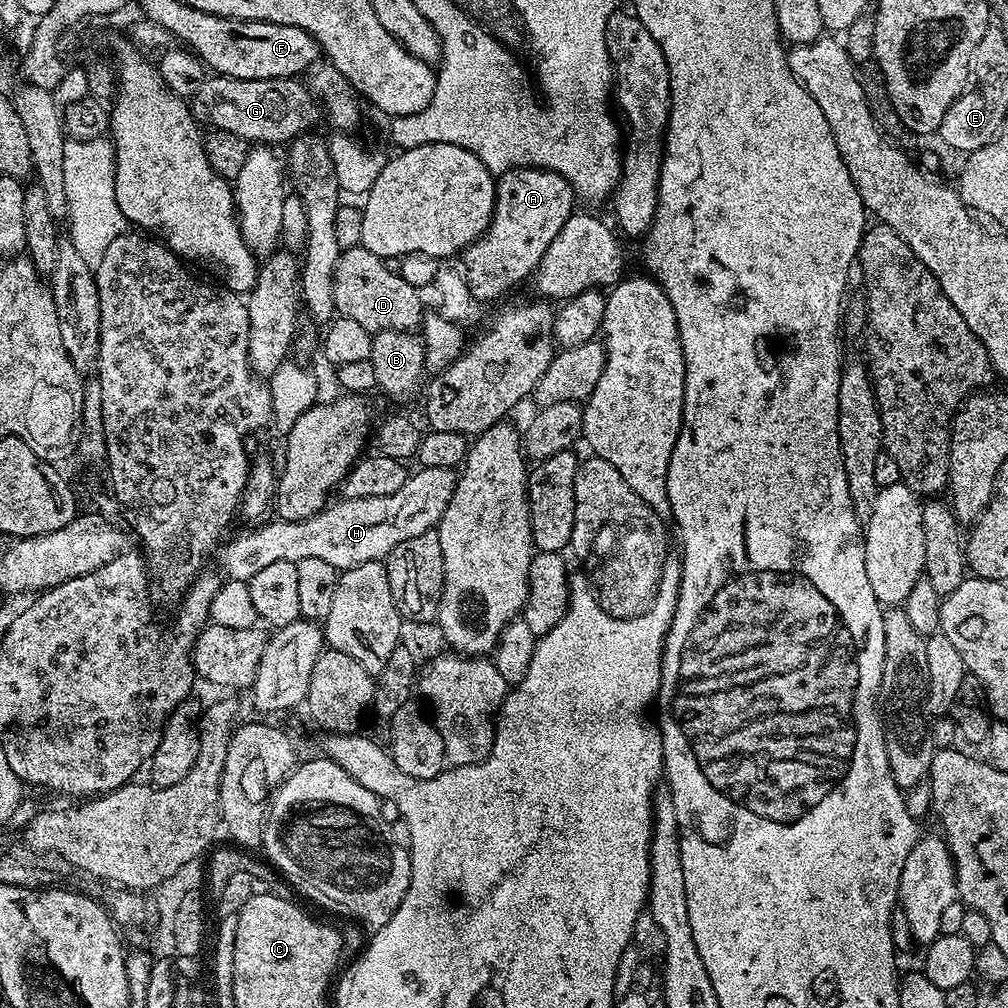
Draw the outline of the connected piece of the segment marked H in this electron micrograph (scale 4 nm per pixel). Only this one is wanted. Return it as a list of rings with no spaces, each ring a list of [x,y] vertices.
[[[417,467],[409,475],[406,486],[395,494],[386,494],[386,498],[340,498],[337,504],[329,503],[321,512],[305,520],[269,519],[253,527],[256,528],[253,532],[234,537],[219,549],[219,571],[227,579],[248,581],[258,574],[258,570],[273,562],[297,564],[302,558],[322,558],[322,562],[330,562],[330,566],[343,570],[362,562],[384,560],[398,542],[431,532],[439,525],[456,489],[457,479],[457,473],[450,468]]]

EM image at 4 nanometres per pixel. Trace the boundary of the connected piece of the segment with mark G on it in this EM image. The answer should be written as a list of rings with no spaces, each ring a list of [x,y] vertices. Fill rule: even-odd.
[[[212,74],[190,98],[192,115],[201,125],[224,134],[238,134],[256,146],[287,145],[298,136],[311,133],[322,120],[322,105],[307,83],[286,80],[247,80]]]

